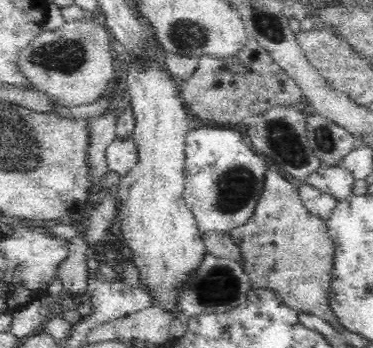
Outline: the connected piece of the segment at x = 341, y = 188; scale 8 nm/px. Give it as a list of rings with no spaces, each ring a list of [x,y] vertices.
[[[336,165],[318,167],[318,170],[309,174],[304,182],[341,201],[352,194],[354,180],[355,178],[348,169],[342,165]]]

